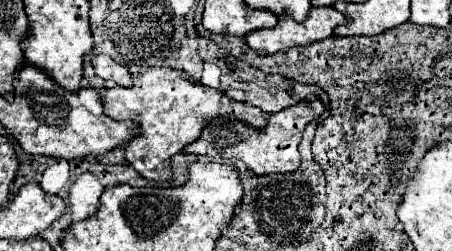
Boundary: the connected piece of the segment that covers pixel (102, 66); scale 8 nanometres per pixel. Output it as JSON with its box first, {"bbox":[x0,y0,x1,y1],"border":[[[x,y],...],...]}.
{"bbox":[91,55,131,87],"border":[[[97,55],[91,59],[95,73],[107,81],[107,85],[121,85],[121,87],[129,87],[131,85],[131,75],[129,69],[115,63],[111,57],[107,55]]]}

